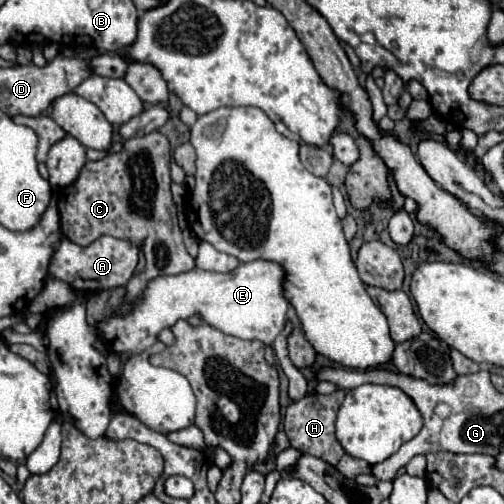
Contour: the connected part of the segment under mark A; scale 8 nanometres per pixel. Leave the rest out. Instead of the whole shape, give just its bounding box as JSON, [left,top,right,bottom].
[49,236,139,290]

